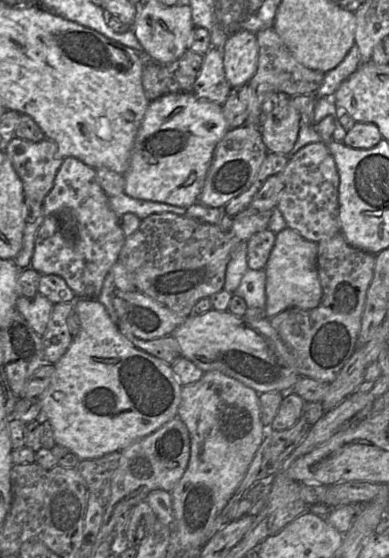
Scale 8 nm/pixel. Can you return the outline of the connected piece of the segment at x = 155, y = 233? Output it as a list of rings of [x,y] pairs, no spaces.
[[[250,206],[232,217],[228,231],[174,213],[151,214],[141,221],[138,229],[125,238],[119,259],[127,269],[137,291],[144,293],[182,317],[191,316],[194,305],[202,298],[210,297],[223,290],[227,265],[233,251],[242,242],[247,242],[255,233],[268,228],[271,211],[258,211]]]

